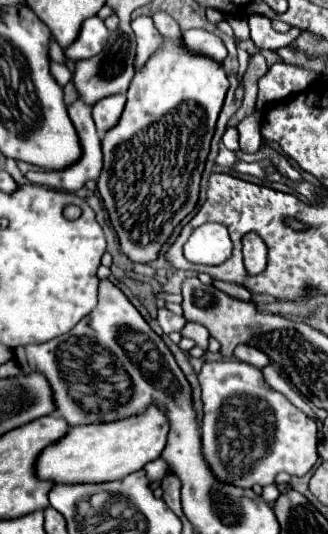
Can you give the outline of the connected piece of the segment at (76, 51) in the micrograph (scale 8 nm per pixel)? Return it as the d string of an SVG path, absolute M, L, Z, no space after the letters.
M98 16L86 18L82 22L78 38L68 48L64 48L64 54L72 62L96 56L96 52L100 52L104 48L106 40L108 40L108 34L110 34L108 28L104 26L104 22Z

